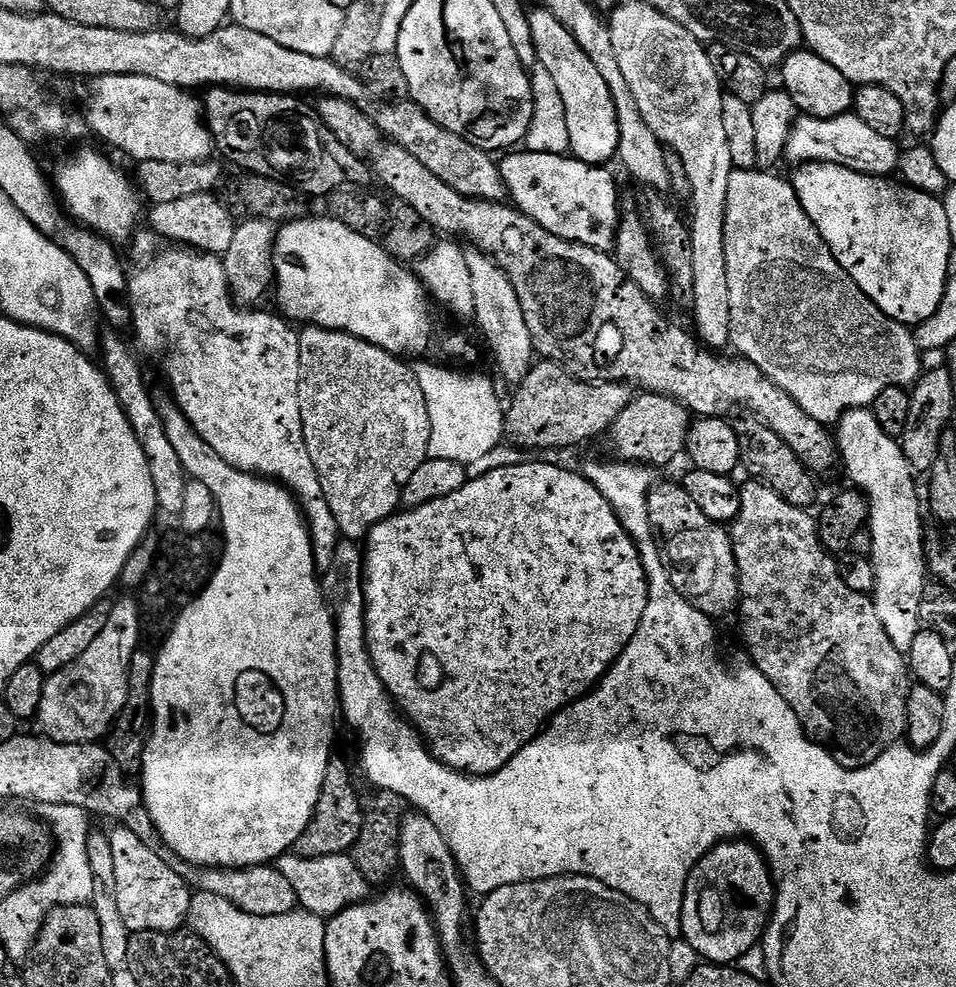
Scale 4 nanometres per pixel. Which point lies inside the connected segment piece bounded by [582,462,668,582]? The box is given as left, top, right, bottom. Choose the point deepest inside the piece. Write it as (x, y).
(625, 485)

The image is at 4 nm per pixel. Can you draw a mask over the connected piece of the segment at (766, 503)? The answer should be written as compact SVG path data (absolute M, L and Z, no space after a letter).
M759 482L745 483L740 489L740 509L730 525L730 535L734 546L734 558L740 575L740 632L744 635L744 644L748 647L751 663L776 687L786 698L786 702L800 719L803 735L813 744L821 747L837 760L842 768L866 768L871 766L880 755L886 752L891 744L897 743L906 732L906 706L908 705L908 689L910 687L910 669L906 663L905 653L899 652L886 635L882 621L878 619L878 610L874 610L871 596L858 594L858 590L850 590L846 582L842 582L842 574L837 557L827 552L822 546L820 535L816 529L816 520L811 511L790 506L786 498L782 498L774 490Z

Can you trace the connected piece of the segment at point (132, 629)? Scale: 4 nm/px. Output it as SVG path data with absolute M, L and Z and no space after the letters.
M117 599L112 605L110 618L106 618L106 627L90 645L90 650L86 650L78 662L66 666L66 670L45 679L42 706L38 713L39 731L47 739L63 744L103 741L128 705L130 662L141 647L140 640L142 629L137 601Z

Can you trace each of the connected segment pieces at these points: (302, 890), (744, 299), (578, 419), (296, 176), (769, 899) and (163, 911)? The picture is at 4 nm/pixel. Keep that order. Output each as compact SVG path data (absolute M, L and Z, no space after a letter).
M285 854L275 861L274 867L280 871L282 878L290 882L290 887L296 895L297 905L303 911L313 912L321 918L337 916L350 906L364 903L370 896L368 879L362 874L362 870L358 870L358 866L348 854L326 858L306 858Z
M733 167L730 174L726 222L724 223L726 282L730 286L730 344L733 349L736 347L740 351L737 353L743 359L758 366L758 370L762 370L764 376L769 376L779 388L786 390L786 394L790 394L790 398L794 398L794 402L798 402L798 406L802 406L802 410L806 410L806 414L810 414L822 425L832 426L852 408L871 406L878 398L878 394L882 394L882 390L908 388L915 385L922 375L922 367L920 368L922 353L920 347L916 345L915 335L905 325L886 315L860 289L858 282L854 282L854 278L850 278L850 274L846 274L846 270L842 270L842 266L834 258L830 246L826 246L822 234L818 234L814 222L810 222L806 210L802 210L802 202L798 202L798 194L794 190L791 179L784 177L783 180L782 177L776 175L778 174L773 174L771 171L737 167Z
M541 359L533 363L521 384L515 385L512 401L507 401L504 413L504 434L520 448L537 448L540 452L548 452L551 448L572 448L575 444L584 444L595 436L600 436L611 429L612 424L630 406L634 392L627 383L587 384L585 380L577 380L564 367L553 360Z
M215 86L207 89L202 96L202 115L204 123L207 124L209 132L212 133L214 148L217 153L221 152L226 159L232 164L237 164L240 168L245 168L245 173L254 176L265 176L268 179L283 180L289 186L294 187L305 197L321 196L327 198L340 188L351 188L353 190L364 190L369 187L368 183L373 183L374 172L371 167L368 168L361 157L356 156L350 150L346 150L346 146L342 146L342 142L338 142L338 138L334 138L334 134L330 134L330 130L320 120L316 114L316 109L311 103L303 104L301 97L296 94L281 94L279 92L245 92L234 88L217 88Z
M737 838L734 840L725 840L719 844L716 844L713 848L707 849L704 855L697 859L694 870L689 872L688 881L686 882L686 890L684 891L684 901L682 902L682 918L680 919L680 930L682 933L682 939L686 942L690 942L690 946L694 946L694 950L698 950L698 954L707 963L710 964L727 964L729 966L735 965L736 960L740 960L756 943L765 939L768 930L768 921L773 919L776 911L776 881L774 879L774 873L771 868L768 867L767 859L763 852L755 843L749 842L744 838Z
M123 826L113 827L110 846L114 850L114 875L118 878L118 910L122 913L128 931L178 932L185 927L190 910L193 889L146 842Z

